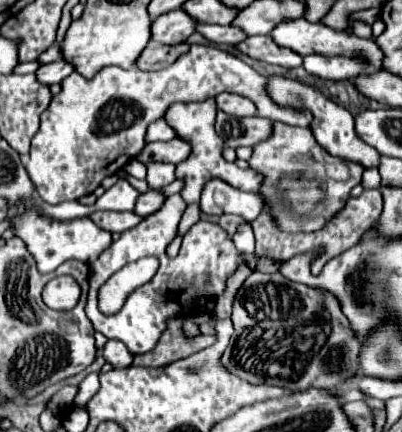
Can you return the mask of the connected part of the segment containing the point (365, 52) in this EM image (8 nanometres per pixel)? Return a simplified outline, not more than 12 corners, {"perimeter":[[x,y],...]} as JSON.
{"perimeter":[[304,18],[272,30],[276,44],[300,56],[362,58],[384,70],[370,38]]}

